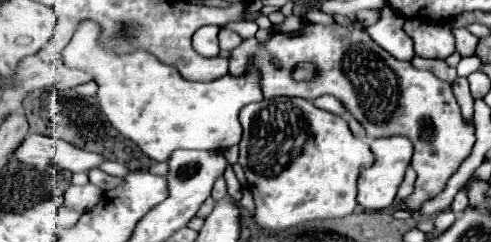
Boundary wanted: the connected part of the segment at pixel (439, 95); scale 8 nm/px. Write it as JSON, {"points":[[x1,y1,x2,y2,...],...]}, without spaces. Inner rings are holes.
{"points":[[355,17,349,25,305,23,297,33,273,33,265,43,247,39,231,51,229,73,243,75,249,59,261,65,261,87,267,99,283,95,303,99,335,95,365,127,369,139,389,135,409,137,415,145,413,169,417,173,415,191,407,199,407,207,413,211,417,211,423,201,441,193,447,179,471,155,475,127,463,119,451,83,437,79,431,71,419,71,411,63,391,57,367,37,365,27],[297,61,317,63,319,77,311,83,295,83,291,71]]}

